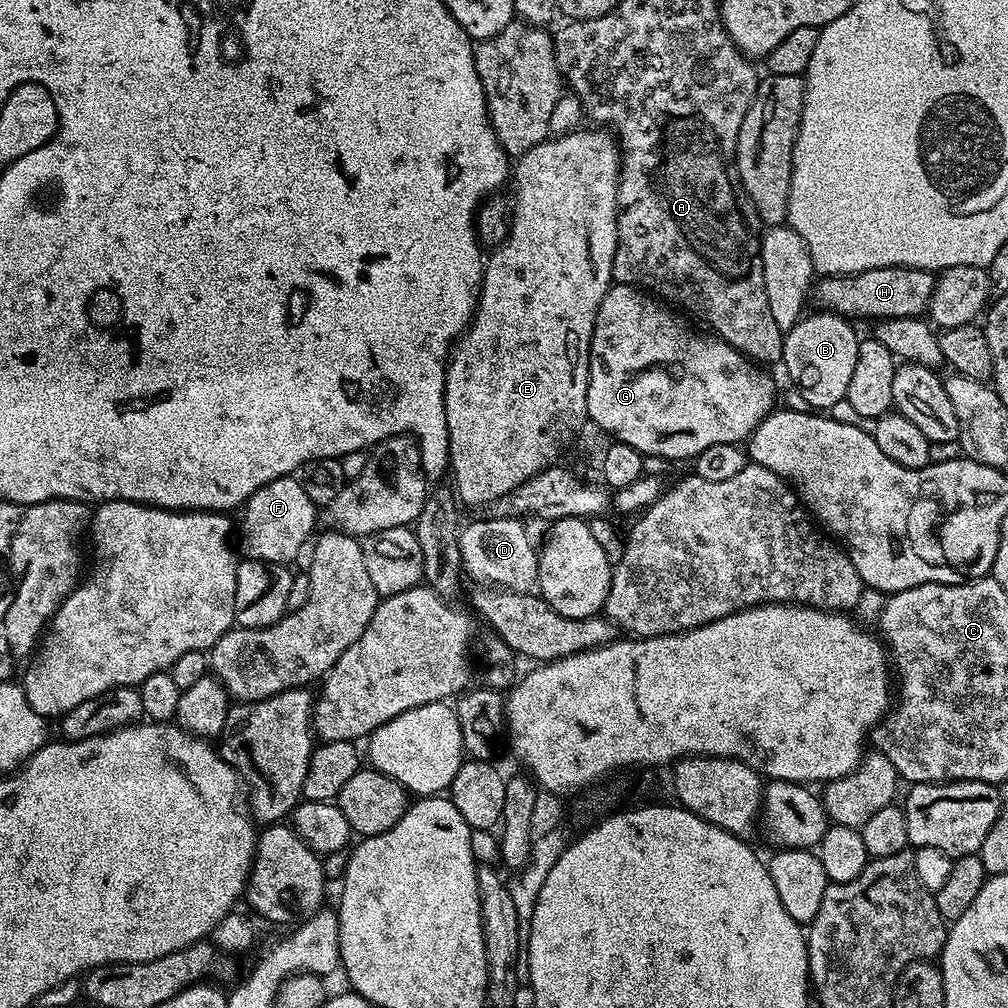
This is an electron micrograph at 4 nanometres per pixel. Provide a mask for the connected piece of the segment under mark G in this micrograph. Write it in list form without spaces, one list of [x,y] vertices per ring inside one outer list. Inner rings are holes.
[[[613,283],[608,293],[602,298],[598,306],[598,314],[592,331],[592,345],[588,351],[588,418],[594,425],[597,424],[604,432],[612,435],[613,441],[634,446],[634,450],[643,452],[645,456],[656,455],[669,462],[684,460],[687,456],[696,456],[707,448],[716,448],[719,444],[743,445],[752,431],[767,418],[768,413],[773,411],[775,402],[778,400],[778,388],[767,376],[763,367],[757,366],[747,356],[741,354],[737,348],[730,346],[725,340],[715,334],[703,336],[692,328],[687,328],[671,307],[665,306],[659,299],[653,298],[647,291],[632,287],[631,284]]]

